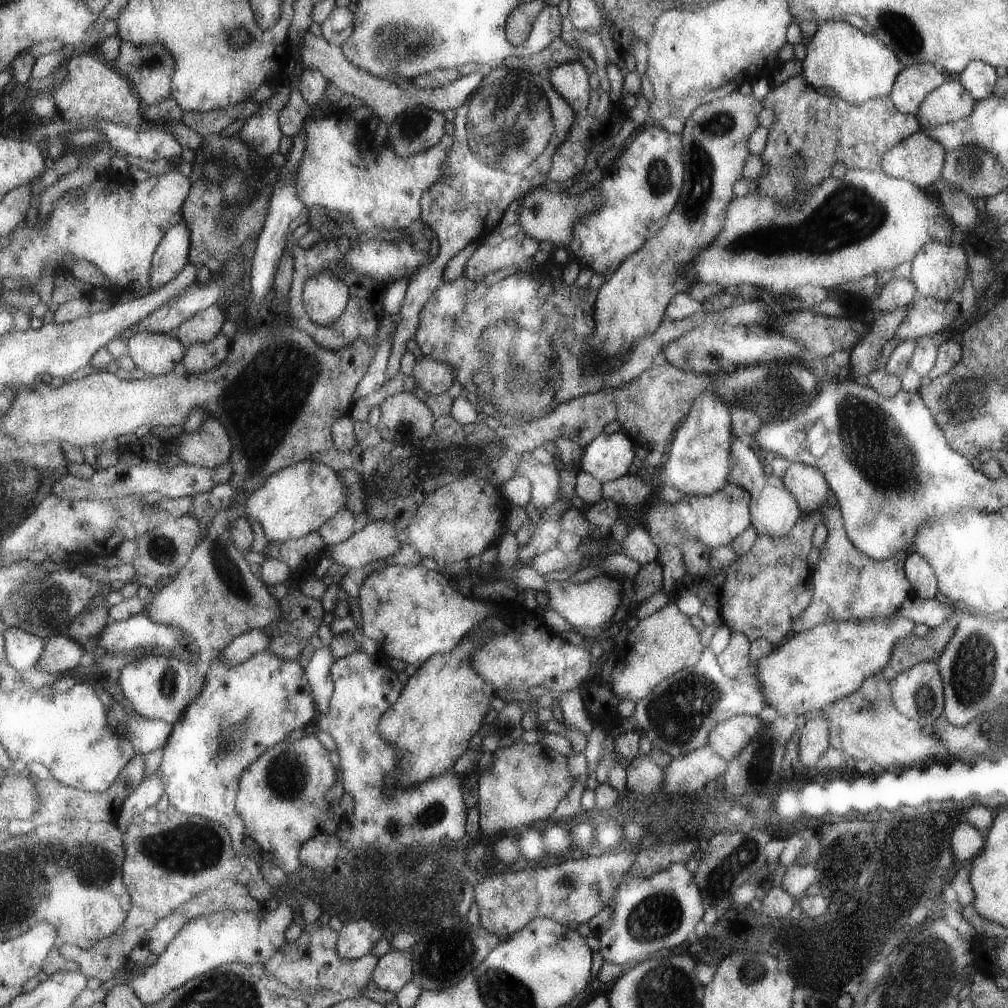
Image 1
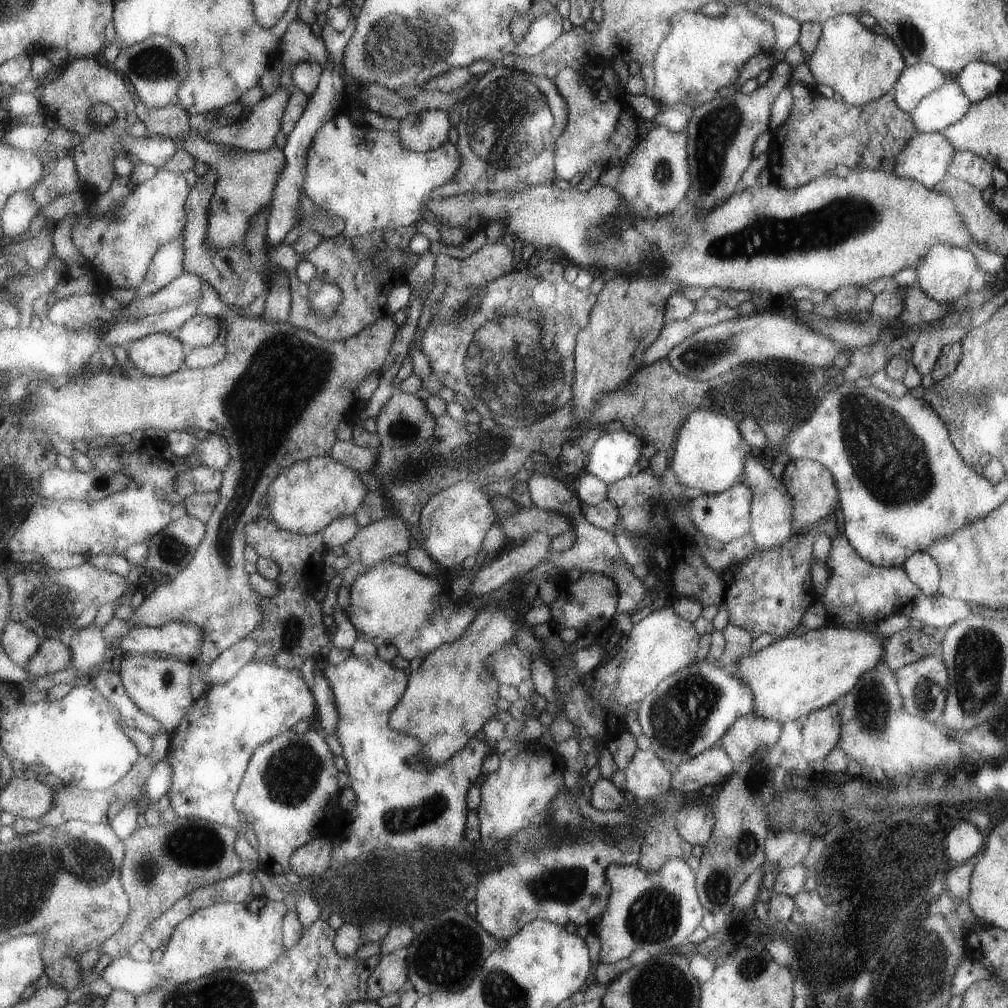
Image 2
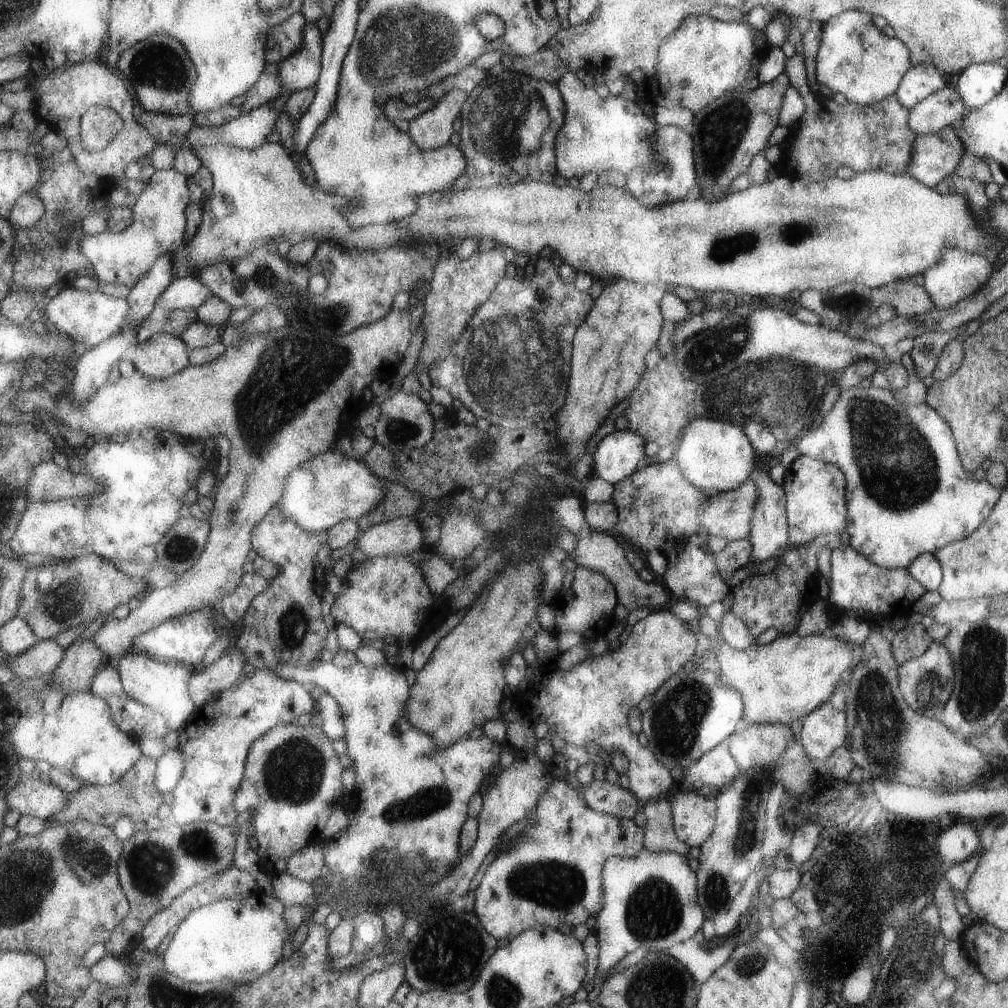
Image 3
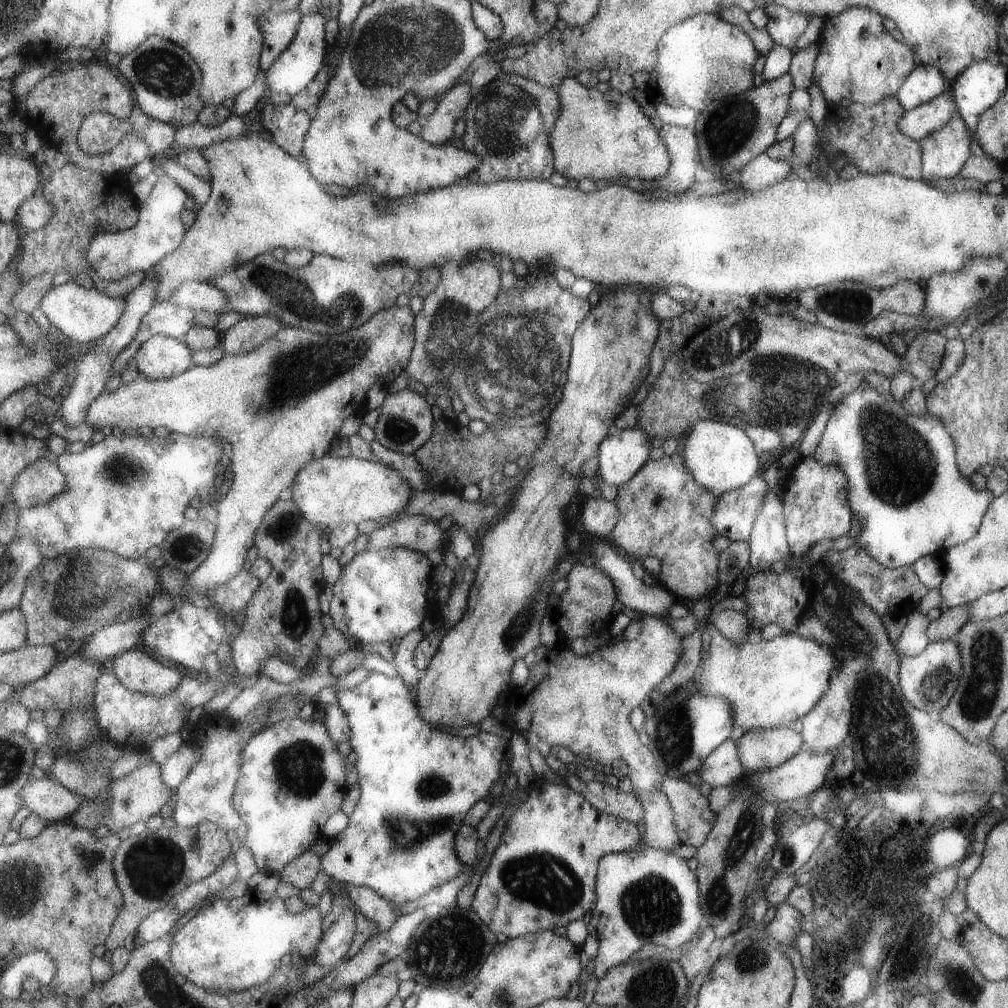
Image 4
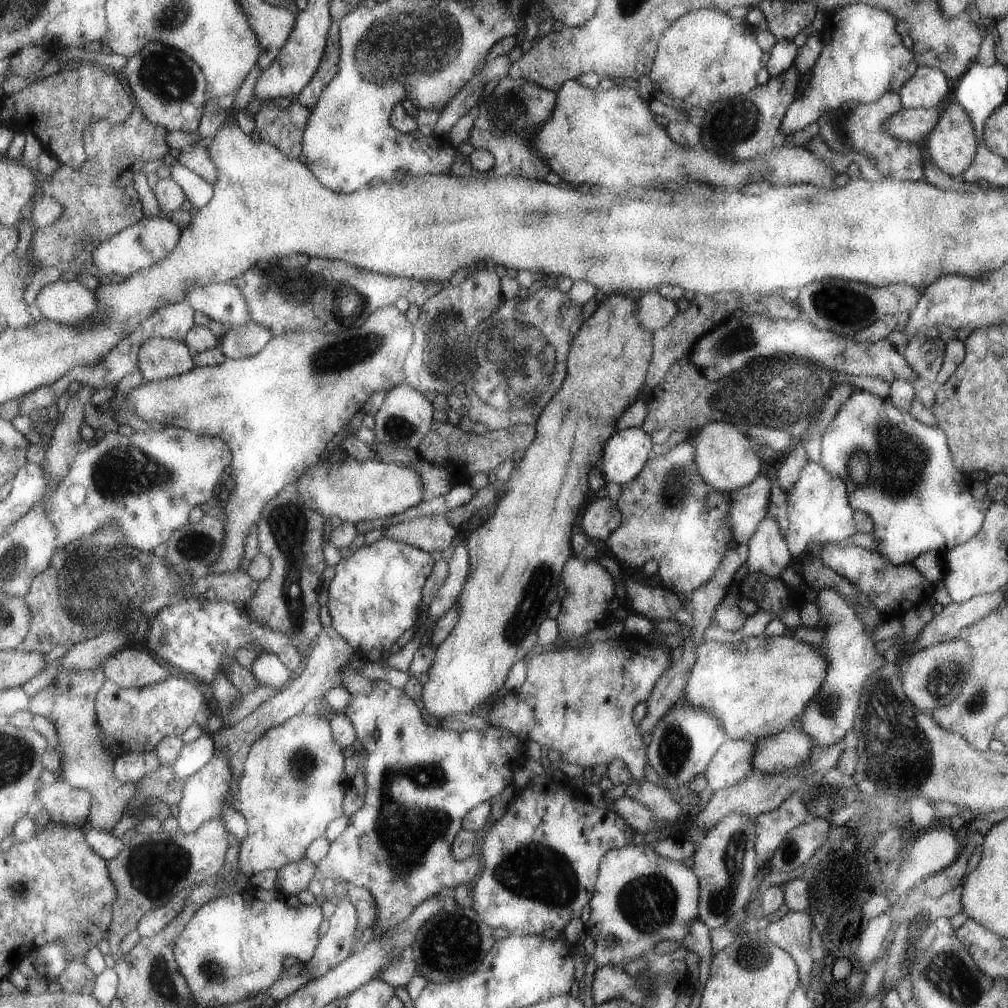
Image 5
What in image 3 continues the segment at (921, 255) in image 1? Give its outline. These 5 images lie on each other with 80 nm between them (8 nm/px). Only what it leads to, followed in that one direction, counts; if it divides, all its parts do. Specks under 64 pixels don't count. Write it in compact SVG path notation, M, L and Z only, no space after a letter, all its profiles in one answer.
M945 250L940 259L931 268L923 272L923 288L929 295L935 309L945 310L972 295L977 288L983 287L985 280L993 274L993 264L984 256L967 254L959 250Z

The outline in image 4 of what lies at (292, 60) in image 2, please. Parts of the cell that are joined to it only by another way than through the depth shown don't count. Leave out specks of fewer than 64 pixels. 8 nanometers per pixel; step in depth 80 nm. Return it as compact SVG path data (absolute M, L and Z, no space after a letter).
M288 10L282 13L269 11L258 21L264 36L264 47L260 58L260 68L268 68L283 54L283 51L291 44L292 38L297 32L301 22L300 10Z

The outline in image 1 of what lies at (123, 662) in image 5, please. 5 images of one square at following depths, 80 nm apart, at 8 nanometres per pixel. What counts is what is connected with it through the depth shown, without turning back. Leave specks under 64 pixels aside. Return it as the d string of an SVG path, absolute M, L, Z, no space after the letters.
M151 651L125 665L116 675L124 695L137 714L175 725L191 704L192 686L188 665L168 653Z

